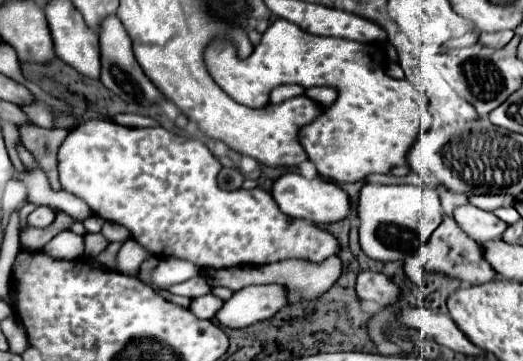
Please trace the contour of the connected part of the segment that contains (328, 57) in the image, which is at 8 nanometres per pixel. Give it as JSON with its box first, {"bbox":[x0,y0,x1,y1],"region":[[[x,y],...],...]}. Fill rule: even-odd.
{"bbox":[207,19,431,183],"region":[[[277,19],[247,59],[237,59],[235,51],[221,43],[225,41],[207,47],[207,69],[225,93],[245,107],[265,107],[271,89],[287,83],[337,89],[337,101],[327,113],[299,131],[299,141],[321,177],[353,183],[373,173],[389,173],[393,167],[407,165],[407,153],[417,135],[431,129],[427,95],[409,79],[389,77],[377,47],[371,57],[363,43],[311,35],[287,19]]]}

